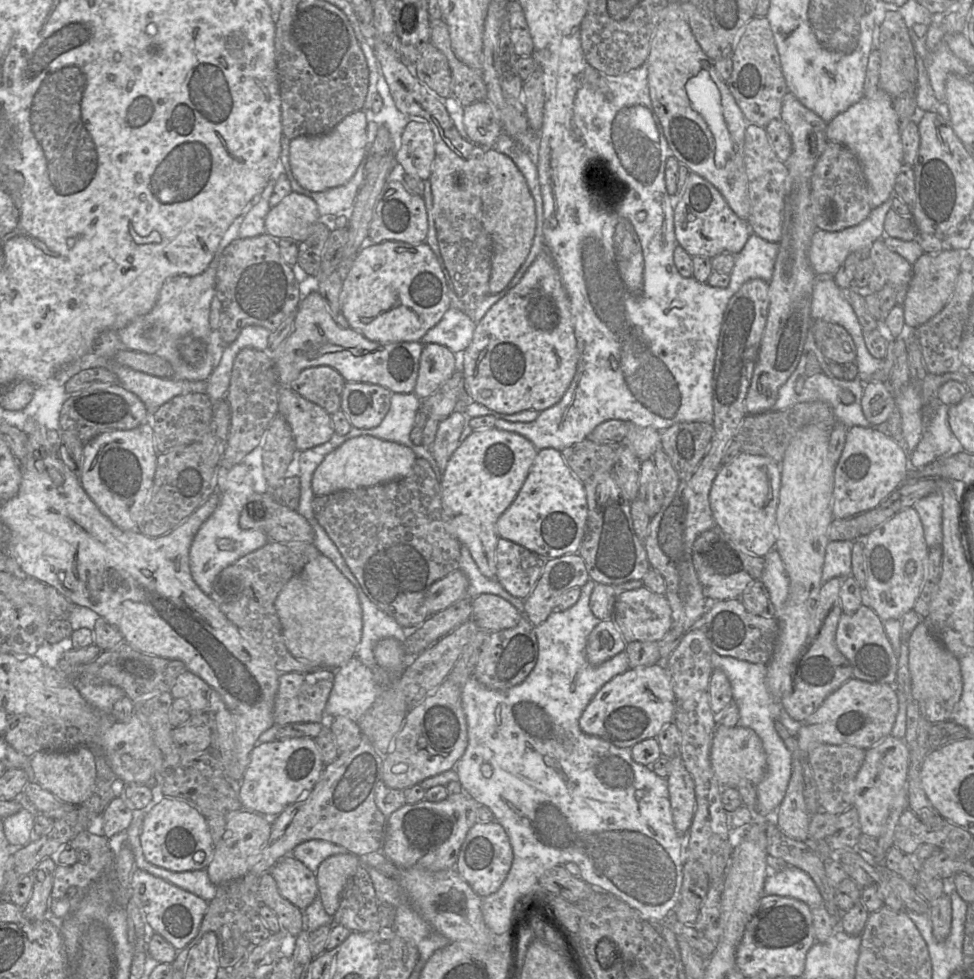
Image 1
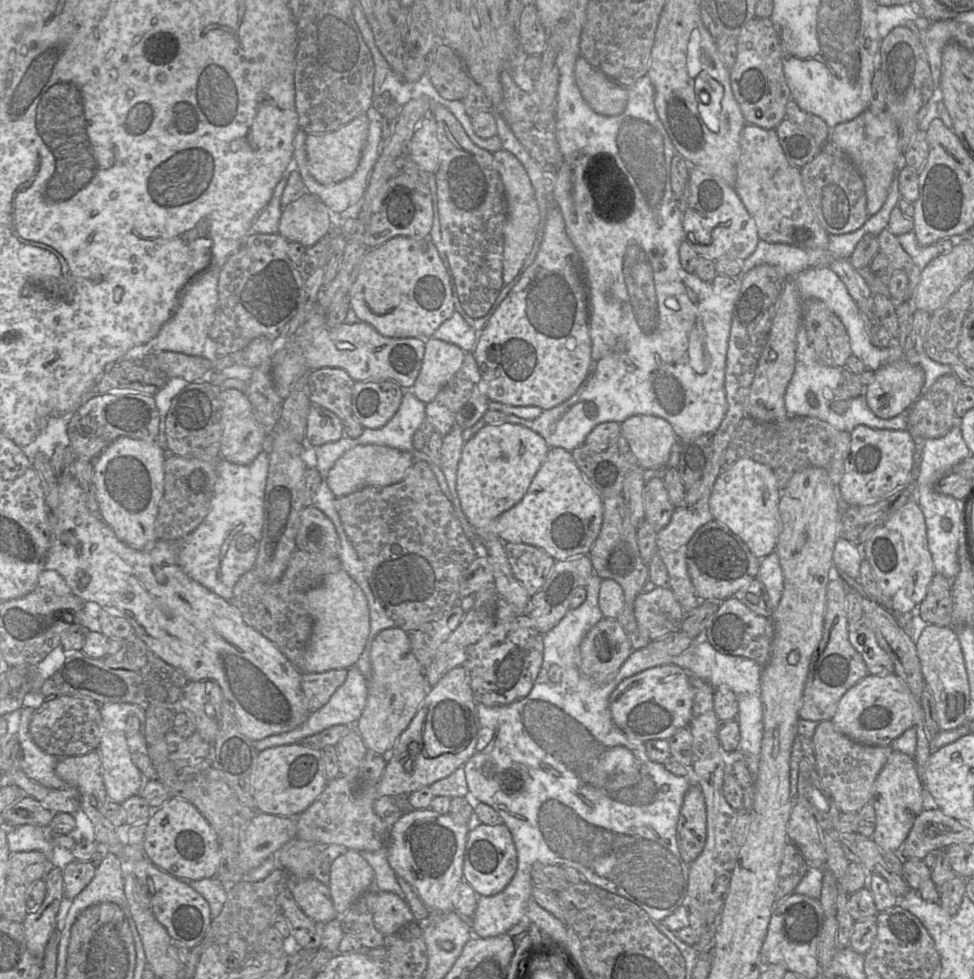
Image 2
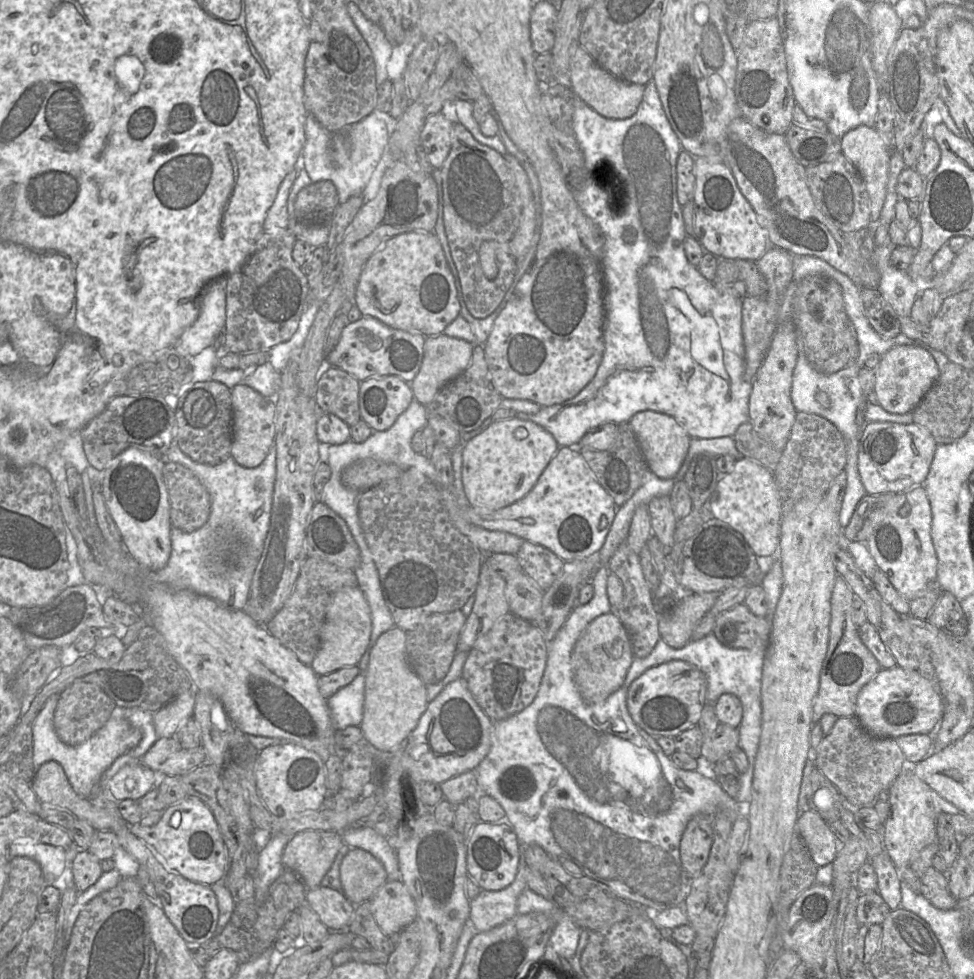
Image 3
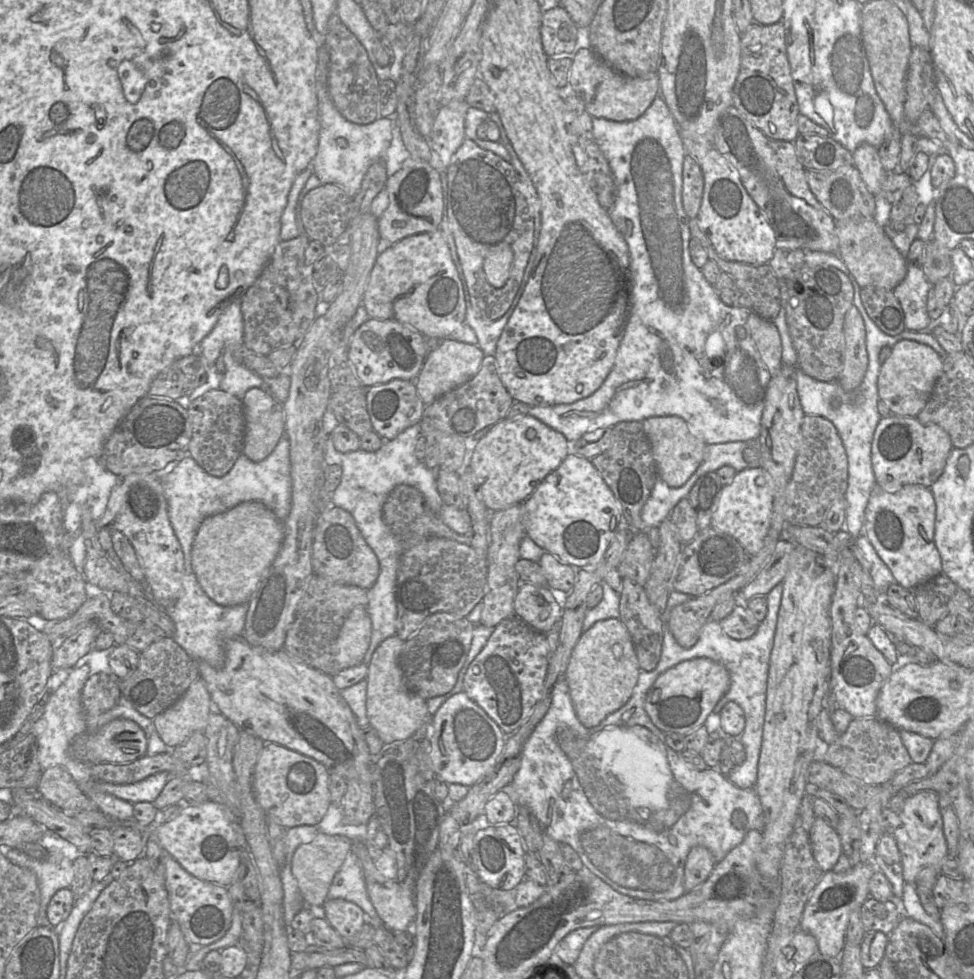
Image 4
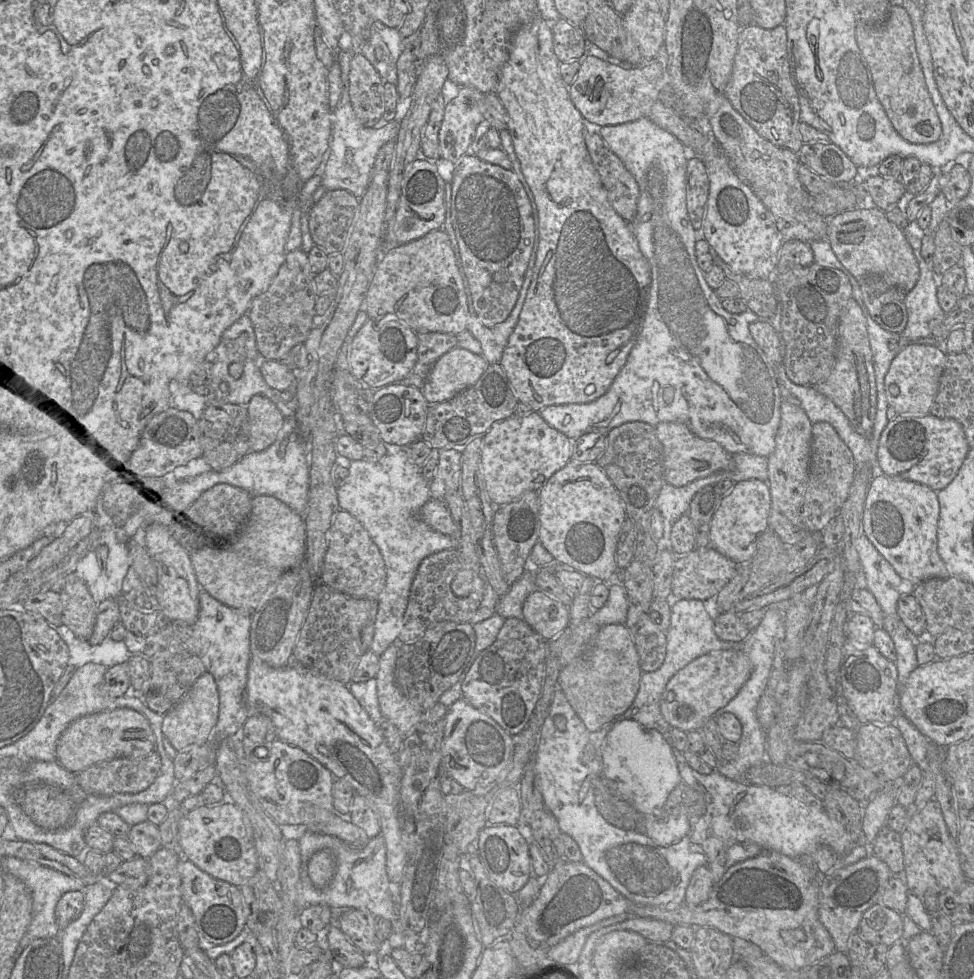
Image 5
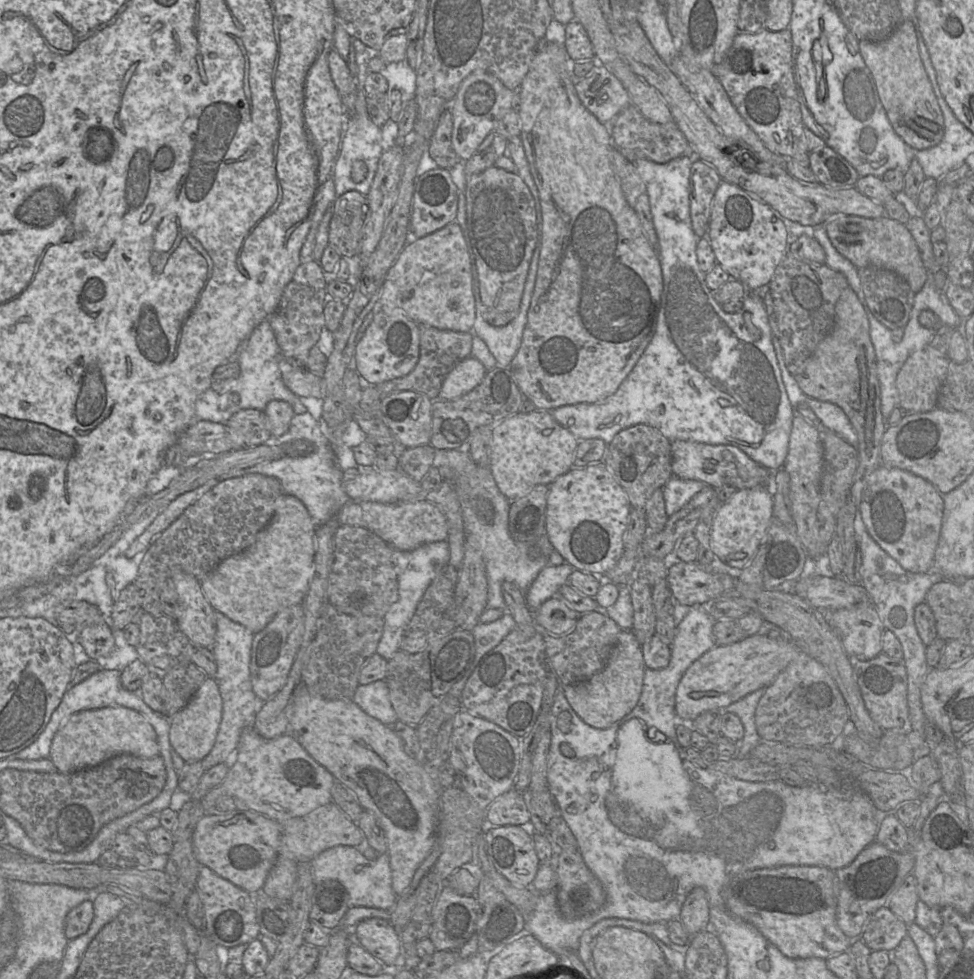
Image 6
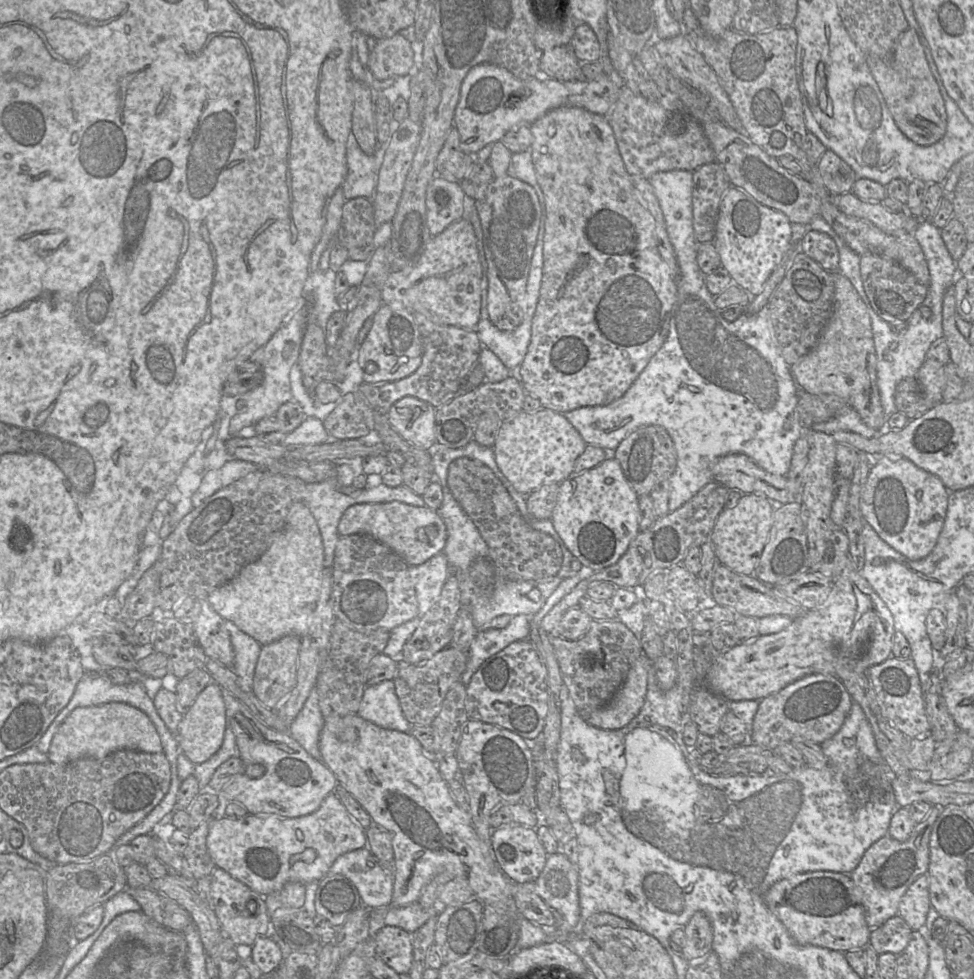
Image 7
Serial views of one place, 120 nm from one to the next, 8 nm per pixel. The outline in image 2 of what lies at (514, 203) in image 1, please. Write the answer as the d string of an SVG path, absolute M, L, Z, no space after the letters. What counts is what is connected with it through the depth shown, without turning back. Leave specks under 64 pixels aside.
M501 149L493 153L507 199L507 220L504 228L503 283L508 285L518 276L526 257L530 253L539 225L539 209L534 190L526 170L510 152Z

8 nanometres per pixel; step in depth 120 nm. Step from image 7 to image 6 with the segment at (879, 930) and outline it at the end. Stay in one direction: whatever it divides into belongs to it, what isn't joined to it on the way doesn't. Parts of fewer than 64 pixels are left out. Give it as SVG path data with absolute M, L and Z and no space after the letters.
M885 906L869 916L861 933L861 939L872 951L891 952L905 936L907 924Z

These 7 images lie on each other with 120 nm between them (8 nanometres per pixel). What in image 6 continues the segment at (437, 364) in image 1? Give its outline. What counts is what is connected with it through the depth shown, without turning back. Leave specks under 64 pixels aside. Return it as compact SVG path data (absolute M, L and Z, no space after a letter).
M475 357L460 361L445 377L438 400L455 400L467 394L483 380L487 369Z

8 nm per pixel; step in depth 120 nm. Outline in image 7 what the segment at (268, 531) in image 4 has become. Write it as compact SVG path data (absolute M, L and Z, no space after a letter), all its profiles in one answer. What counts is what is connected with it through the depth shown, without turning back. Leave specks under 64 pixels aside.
M300 501L292 505L292 507L289 510L287 522L284 528L274 538L266 552L255 562L252 562L244 566L232 580L212 591L207 596L207 599L210 605L212 605L214 610L223 619L233 622L237 627L239 627L239 629L253 637L262 646L275 642L287 635L296 635L301 638L307 632L309 626L312 624L312 617L320 594L323 568L324 548L319 527L308 506L305 504L304 501Z

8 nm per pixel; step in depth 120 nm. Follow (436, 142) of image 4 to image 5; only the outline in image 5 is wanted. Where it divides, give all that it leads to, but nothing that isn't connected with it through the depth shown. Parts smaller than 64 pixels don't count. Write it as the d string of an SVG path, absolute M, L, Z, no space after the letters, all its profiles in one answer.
M464 86L458 95L445 106L439 130L441 156L458 163L472 152L476 128L484 118L485 93L474 87Z

